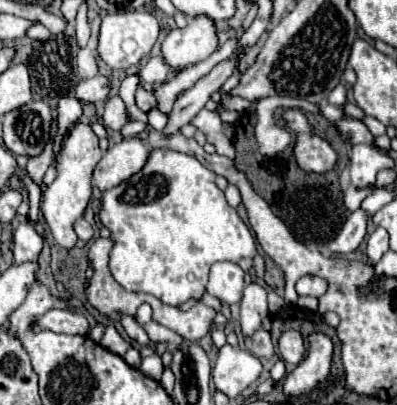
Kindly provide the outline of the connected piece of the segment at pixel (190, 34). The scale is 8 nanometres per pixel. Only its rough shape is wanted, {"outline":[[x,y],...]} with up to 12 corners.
{"outline":[[190,18],[162,42],[174,70],[206,60],[218,46],[210,18]]}

